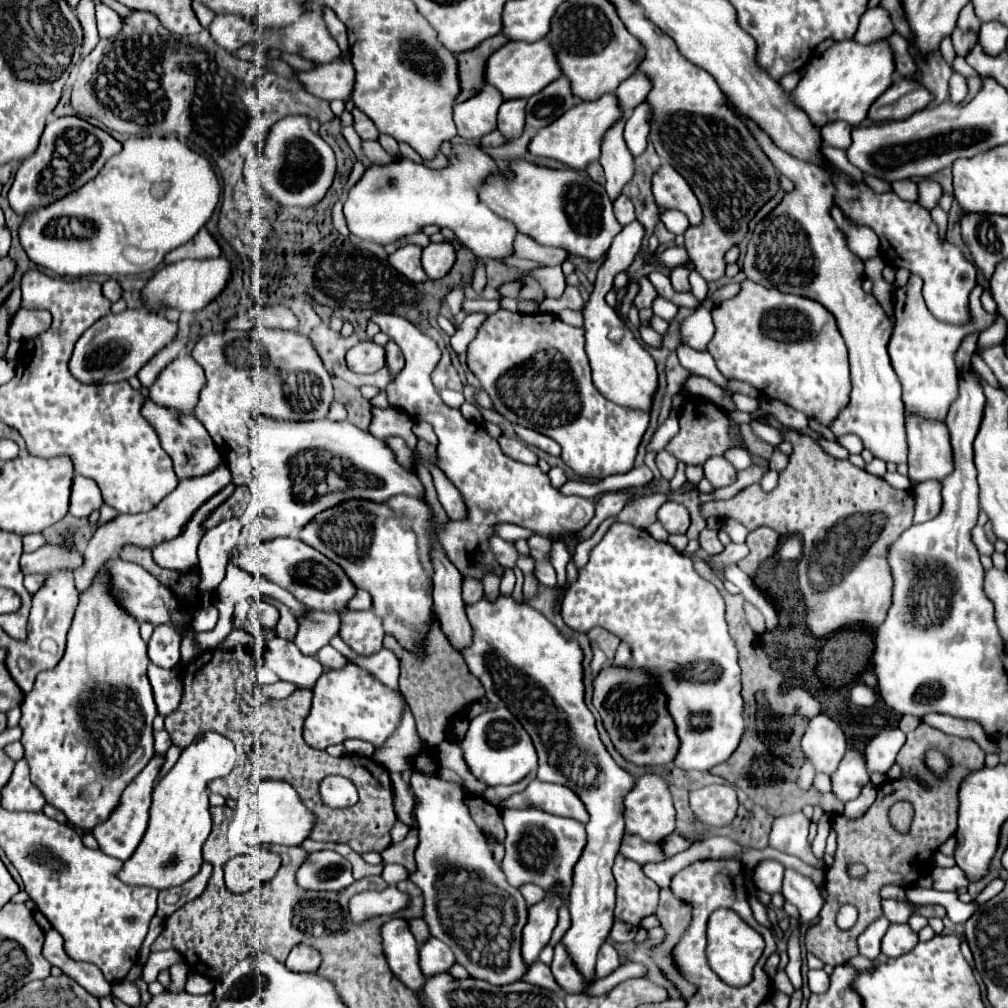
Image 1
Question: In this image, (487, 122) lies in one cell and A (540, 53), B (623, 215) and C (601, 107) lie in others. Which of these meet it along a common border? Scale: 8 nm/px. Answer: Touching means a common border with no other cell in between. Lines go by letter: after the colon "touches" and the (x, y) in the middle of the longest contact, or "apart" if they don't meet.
A: touches (496, 89)
B: apart
C: apart

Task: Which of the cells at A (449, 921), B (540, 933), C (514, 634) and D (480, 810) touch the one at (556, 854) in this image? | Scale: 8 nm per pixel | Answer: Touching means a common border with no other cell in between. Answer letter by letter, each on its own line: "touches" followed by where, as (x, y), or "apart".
A: touches (506, 878)
B: touches (562, 898)
C: touches (576, 862)
D: touches (503, 825)

